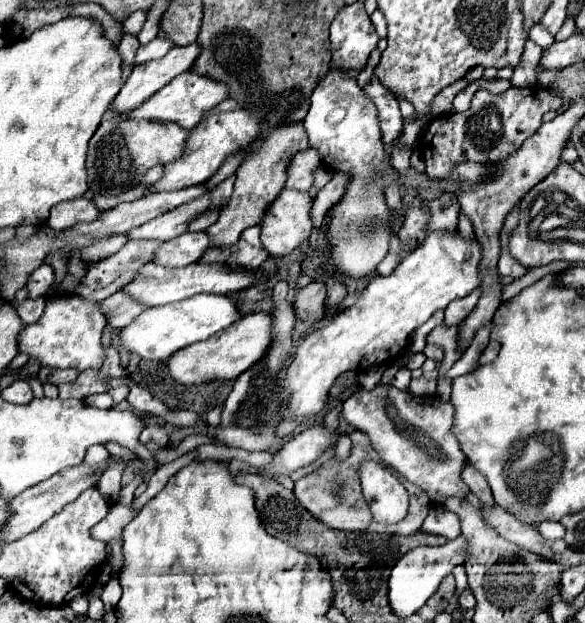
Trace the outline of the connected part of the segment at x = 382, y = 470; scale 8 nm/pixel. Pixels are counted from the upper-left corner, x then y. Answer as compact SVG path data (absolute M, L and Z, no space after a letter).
M365 462L359 468L363 496L371 506L373 518L381 524L397 524L407 516L409 494L399 478L377 462Z

